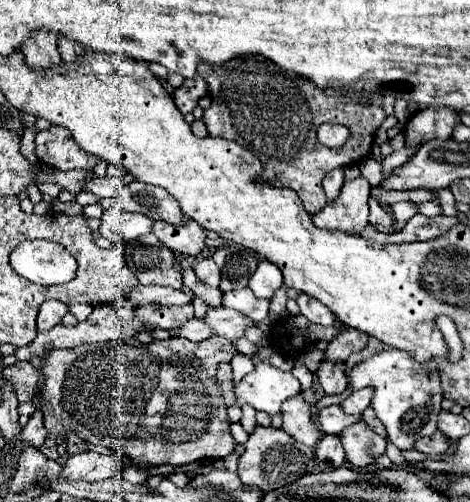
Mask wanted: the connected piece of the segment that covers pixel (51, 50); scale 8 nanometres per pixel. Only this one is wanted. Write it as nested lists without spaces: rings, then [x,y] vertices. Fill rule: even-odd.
[[[39,30],[39,34],[31,34],[21,52],[25,54],[25,64],[31,70],[49,70],[59,66],[61,62],[55,34],[47,34],[45,30]]]

